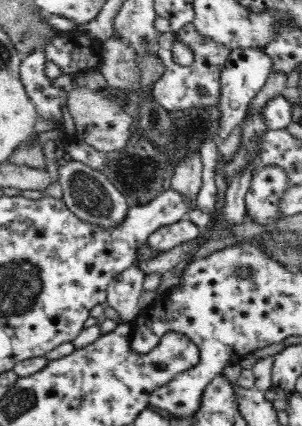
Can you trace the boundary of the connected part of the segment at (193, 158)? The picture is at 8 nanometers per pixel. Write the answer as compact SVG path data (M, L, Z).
M190 155L186 161L178 163L171 177L171 188L182 194L184 198L192 200L189 203L189 209L197 208L197 196L201 188L201 177L203 172L203 163L200 155Z

